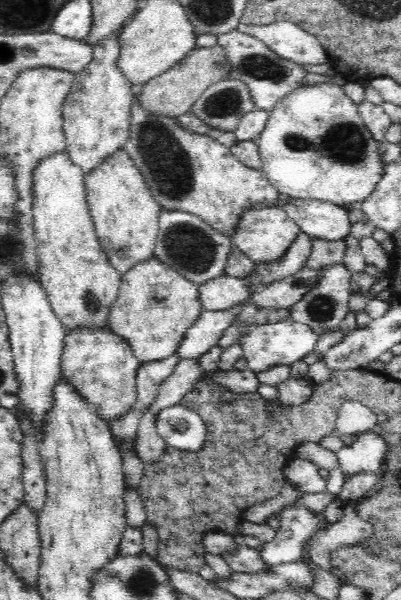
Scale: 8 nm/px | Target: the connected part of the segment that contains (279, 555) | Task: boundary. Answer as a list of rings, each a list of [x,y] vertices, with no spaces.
[[[291,505],[280,511],[280,527],[273,542],[260,546],[265,561],[279,564],[297,564],[302,561],[309,538],[319,530],[315,512],[307,505]]]

